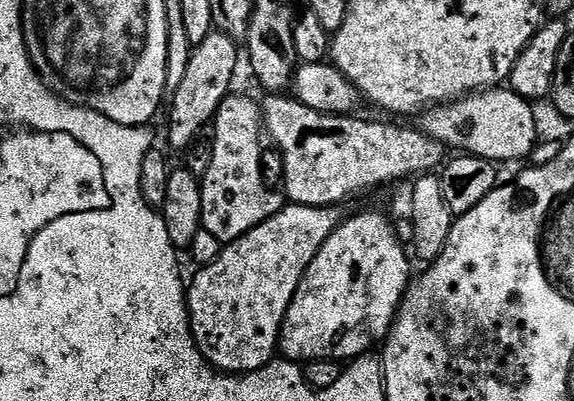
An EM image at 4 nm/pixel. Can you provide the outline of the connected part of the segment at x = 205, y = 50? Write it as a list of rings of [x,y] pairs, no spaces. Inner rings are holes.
[[[218,29],[212,31],[209,37],[205,37],[205,41],[194,44],[189,57],[189,69],[185,69],[185,77],[181,80],[181,85],[177,85],[177,89],[169,99],[171,116],[167,119],[167,139],[173,146],[179,147],[178,149],[187,148],[189,141],[193,141],[193,137],[197,137],[197,133],[201,128],[208,126],[214,120],[221,101],[225,101],[227,96],[232,94],[233,87],[231,87],[231,82],[234,81],[235,70],[239,67],[239,55],[241,59],[240,48],[238,51],[235,47],[238,47],[236,40],[229,38],[228,35],[224,35]]]

